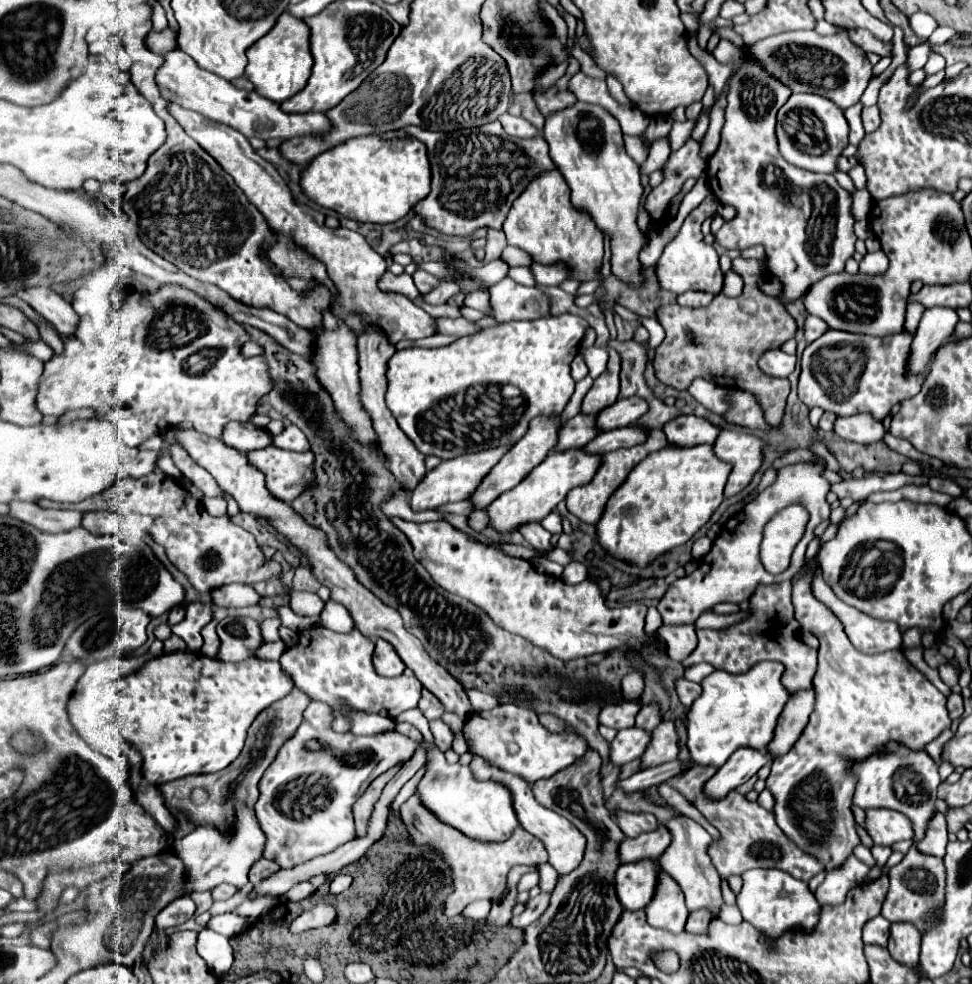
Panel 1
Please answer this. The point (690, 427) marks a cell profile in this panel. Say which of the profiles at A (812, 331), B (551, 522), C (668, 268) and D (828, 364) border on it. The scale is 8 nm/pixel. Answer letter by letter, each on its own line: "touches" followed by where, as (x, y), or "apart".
A: apart
B: apart
C: apart
D: apart

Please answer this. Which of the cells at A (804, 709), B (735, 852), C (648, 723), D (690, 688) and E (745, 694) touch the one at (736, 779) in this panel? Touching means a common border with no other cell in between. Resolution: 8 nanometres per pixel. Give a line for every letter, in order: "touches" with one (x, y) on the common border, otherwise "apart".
A: touches (769, 753)
B: touches (712, 797)
C: apart
D: apart
E: touches (738, 750)

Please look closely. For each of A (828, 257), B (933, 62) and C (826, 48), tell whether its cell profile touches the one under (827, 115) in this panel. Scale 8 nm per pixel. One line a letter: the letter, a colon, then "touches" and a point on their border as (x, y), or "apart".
A: touches (787, 160)
B: apart
C: touches (821, 95)

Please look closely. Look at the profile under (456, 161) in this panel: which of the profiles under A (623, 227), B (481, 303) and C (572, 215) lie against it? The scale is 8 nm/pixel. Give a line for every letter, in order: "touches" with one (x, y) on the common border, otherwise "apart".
A: touches (548, 146)
B: apart
C: touches (523, 191)

